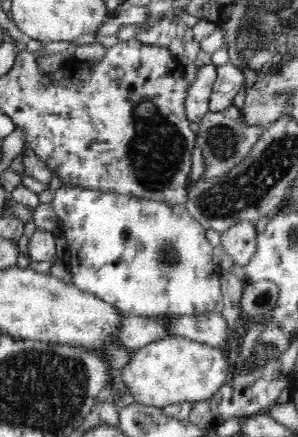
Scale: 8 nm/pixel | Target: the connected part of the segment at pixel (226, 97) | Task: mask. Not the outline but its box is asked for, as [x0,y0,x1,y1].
[208,63,244,112]

